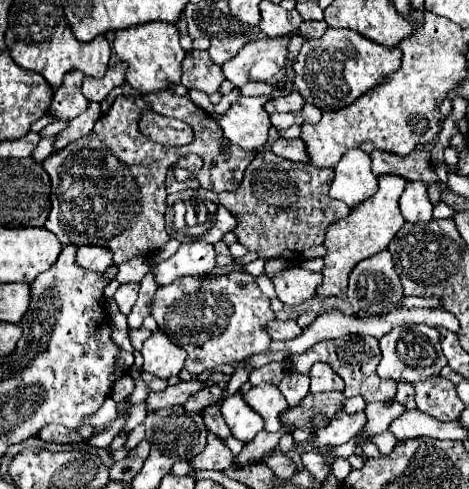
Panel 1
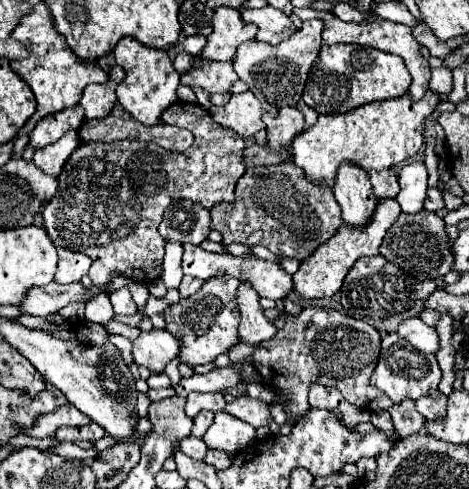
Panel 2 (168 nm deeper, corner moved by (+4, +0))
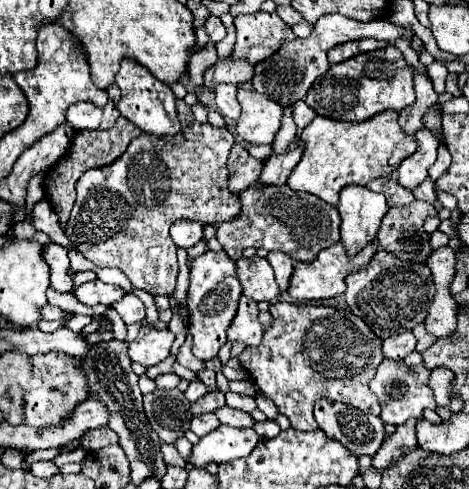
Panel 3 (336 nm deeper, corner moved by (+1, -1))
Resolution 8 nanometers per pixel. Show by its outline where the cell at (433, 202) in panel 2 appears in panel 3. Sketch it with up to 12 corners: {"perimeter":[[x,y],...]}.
{"perimeter":[[429,178],[417,188],[413,196],[431,204],[437,202],[435,186]]}

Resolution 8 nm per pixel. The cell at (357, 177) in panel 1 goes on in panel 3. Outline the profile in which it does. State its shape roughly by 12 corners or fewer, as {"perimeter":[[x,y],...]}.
{"perimeter":[[341,190],[341,240],[353,256],[377,236],[383,194]]}

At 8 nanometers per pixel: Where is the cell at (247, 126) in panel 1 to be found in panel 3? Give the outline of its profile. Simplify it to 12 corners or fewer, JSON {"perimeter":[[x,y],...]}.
{"perimeter":[[239,90],[237,132],[271,144],[283,108],[255,90]]}

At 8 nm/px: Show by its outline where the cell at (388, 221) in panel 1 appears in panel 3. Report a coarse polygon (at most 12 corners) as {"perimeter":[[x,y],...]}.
{"perimeter":[[373,240],[353,262],[343,242],[297,262],[289,294],[323,300],[343,294],[349,270],[369,264]]}

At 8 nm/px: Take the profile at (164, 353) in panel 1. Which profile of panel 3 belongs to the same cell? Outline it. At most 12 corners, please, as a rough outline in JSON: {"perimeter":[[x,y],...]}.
{"perimeter":[[143,326],[129,344],[133,362],[147,368],[169,356],[175,334]]}

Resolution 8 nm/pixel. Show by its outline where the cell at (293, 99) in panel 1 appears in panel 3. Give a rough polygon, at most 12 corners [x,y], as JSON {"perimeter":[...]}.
{"perimeter":[[299,136],[267,158],[259,182],[283,184],[301,160]]}

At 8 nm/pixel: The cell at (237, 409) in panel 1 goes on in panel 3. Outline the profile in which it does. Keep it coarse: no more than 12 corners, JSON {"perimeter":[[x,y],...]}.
{"perimeter":[[221,424],[193,446],[191,462],[231,462],[259,438]]}

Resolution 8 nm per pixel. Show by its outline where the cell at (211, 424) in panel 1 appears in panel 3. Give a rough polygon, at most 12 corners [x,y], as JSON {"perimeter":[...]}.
{"perimeter":[[215,414],[191,420],[191,430],[201,438],[219,426]]}

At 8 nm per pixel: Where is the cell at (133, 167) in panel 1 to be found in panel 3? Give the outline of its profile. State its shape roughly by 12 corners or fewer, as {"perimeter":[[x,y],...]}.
{"perimeter":[[177,100],[185,144],[133,138],[79,178],[65,236],[153,296],[169,226],[233,220],[235,136]]}

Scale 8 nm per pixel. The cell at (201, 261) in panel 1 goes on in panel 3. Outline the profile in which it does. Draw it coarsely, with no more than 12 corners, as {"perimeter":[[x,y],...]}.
{"perimeter":[[267,258],[235,260],[243,294],[261,302],[279,296]]}

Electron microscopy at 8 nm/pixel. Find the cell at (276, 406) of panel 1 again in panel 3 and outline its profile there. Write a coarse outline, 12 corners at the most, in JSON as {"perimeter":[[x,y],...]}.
{"perimeter":[[229,406],[215,410],[221,424],[249,428],[251,414]]}

